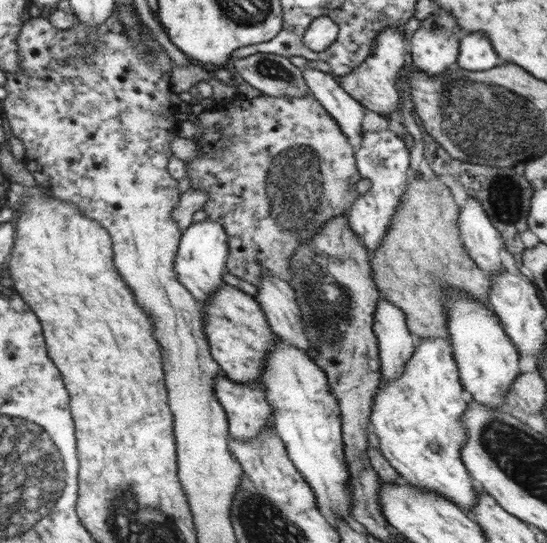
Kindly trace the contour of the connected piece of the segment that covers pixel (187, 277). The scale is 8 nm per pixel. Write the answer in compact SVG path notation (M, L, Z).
M208 218L198 223L191 223L182 232L173 267L180 283L204 305L224 283L224 272L229 254L227 235L220 222Z

